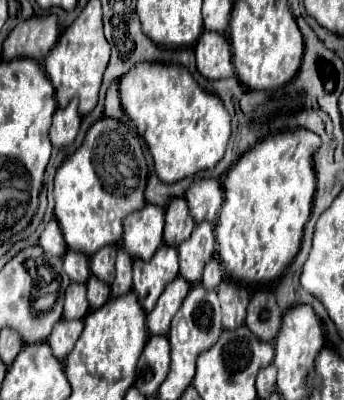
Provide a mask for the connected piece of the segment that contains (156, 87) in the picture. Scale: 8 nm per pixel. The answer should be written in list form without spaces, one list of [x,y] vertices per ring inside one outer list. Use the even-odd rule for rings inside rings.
[[[158,62],[138,64],[136,68],[132,68],[128,74],[120,78],[120,100],[122,100],[124,112],[138,128],[138,134],[146,140],[148,150],[154,158],[156,176],[162,182],[174,184],[200,170],[214,168],[222,160],[228,138],[230,138],[230,114],[218,96],[204,92],[194,82],[186,66],[180,66],[180,64],[168,66],[168,64],[158,64]]]

